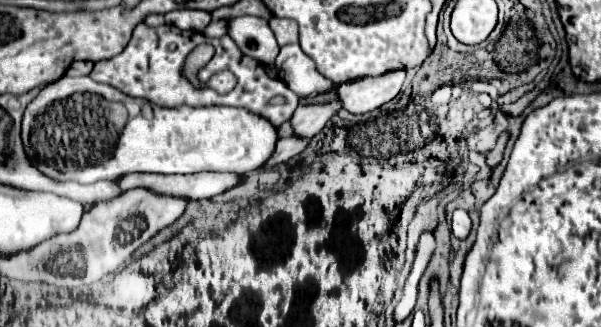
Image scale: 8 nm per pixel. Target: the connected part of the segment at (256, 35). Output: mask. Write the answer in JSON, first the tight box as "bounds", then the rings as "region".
{"bounds":[228,16,276,64],"region":[[[240,16],[228,18],[228,36],[238,44],[240,52],[262,62],[272,64],[276,54],[276,38],[264,18]]]}

